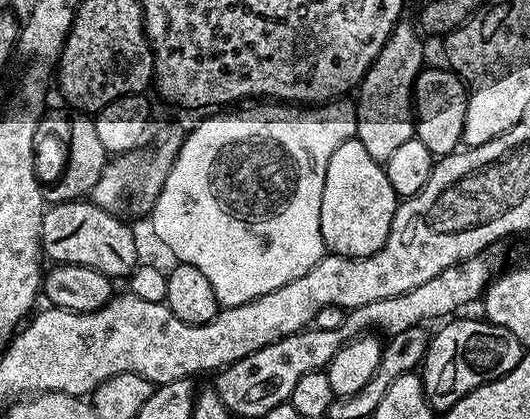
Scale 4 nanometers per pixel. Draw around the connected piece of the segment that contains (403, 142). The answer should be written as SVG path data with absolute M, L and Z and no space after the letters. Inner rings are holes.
M415 21L397 22L392 34L386 40L382 52L372 62L372 67L364 73L358 87L360 103L355 103L356 111L356 137L374 156L378 163L387 162L390 156L394 156L397 148L405 148L414 138L414 107L412 104L412 85L425 69L424 42L421 31Z

